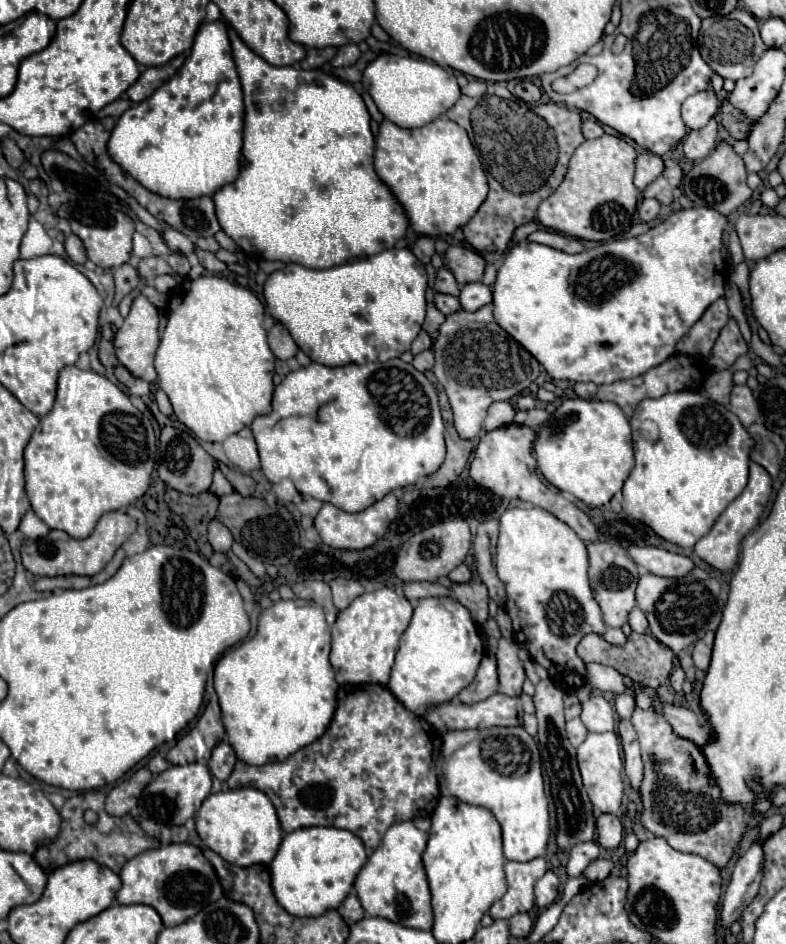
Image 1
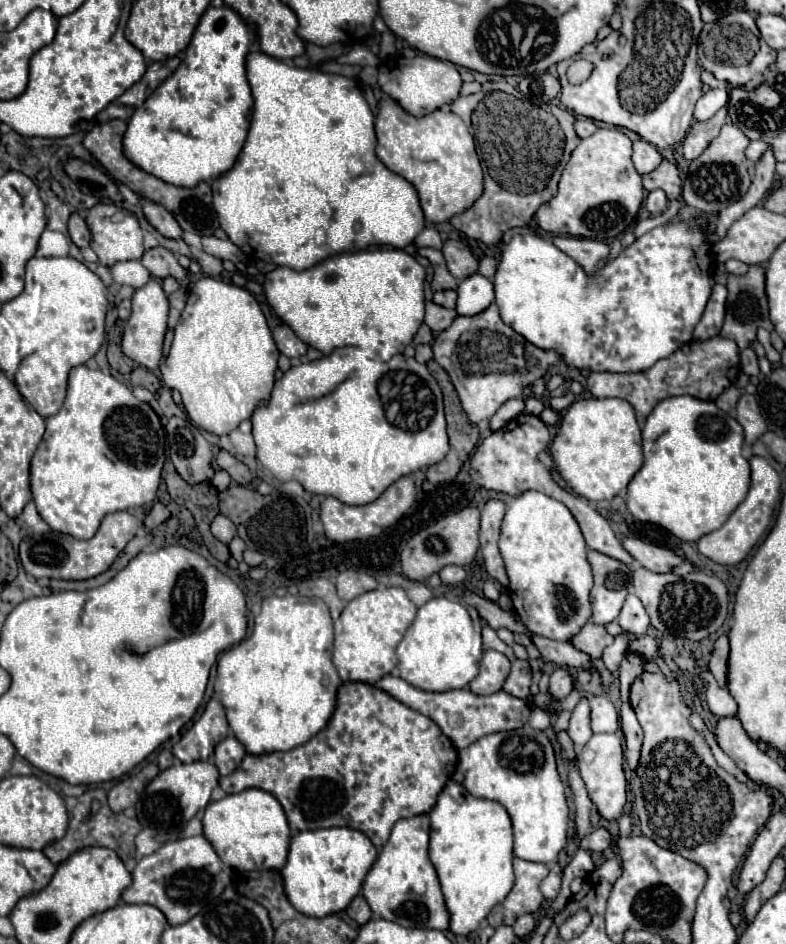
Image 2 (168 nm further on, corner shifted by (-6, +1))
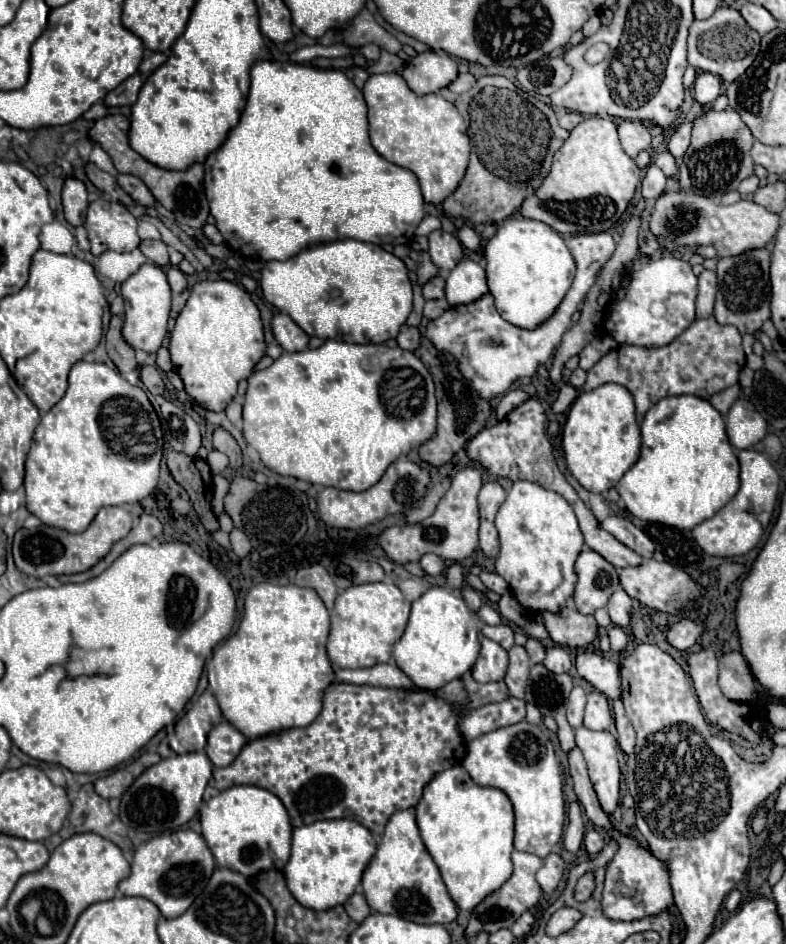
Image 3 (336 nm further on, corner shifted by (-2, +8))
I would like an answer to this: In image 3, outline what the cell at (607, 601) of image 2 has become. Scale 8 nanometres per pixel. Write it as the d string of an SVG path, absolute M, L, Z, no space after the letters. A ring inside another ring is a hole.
M584 549L576 561L578 583L574 591L574 605L584 615L606 607L610 595L620 587L618 569L600 553Z

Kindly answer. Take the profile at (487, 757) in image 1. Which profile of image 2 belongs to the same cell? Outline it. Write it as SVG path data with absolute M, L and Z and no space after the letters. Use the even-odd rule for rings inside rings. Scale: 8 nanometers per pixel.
M530 726L488 736L476 742L488 744L488 752L466 772L464 788L476 798L496 800L508 810L514 826L514 854L518 858L542 864L556 860L566 846L568 806L550 738Z

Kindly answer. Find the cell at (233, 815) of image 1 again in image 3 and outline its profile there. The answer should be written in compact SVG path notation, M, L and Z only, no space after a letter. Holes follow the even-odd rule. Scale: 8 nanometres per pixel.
M234 785L212 799L200 809L202 837L206 839L216 865L230 867L246 877L268 869L284 869L290 857L292 825L282 801L256 785Z

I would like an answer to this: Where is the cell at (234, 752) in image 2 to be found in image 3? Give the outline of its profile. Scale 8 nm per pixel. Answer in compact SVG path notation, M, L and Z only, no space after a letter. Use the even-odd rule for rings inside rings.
M218 723L208 733L206 753L214 763L214 767L226 767L236 759L238 751L244 745L246 745L246 737L236 727L232 727L230 723Z

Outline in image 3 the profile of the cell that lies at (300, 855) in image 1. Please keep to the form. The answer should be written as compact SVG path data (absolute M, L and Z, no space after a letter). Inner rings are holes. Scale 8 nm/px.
M352 819L316 821L306 827L296 827L292 833L292 853L286 863L284 877L290 893L302 907L324 911L342 905L362 879L366 863L376 851L372 833Z

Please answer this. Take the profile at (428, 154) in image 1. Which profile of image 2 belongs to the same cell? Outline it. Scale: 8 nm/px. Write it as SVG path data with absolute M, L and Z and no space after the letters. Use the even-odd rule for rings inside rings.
M384 96L378 102L376 136L376 156L386 168L414 184L428 222L448 222L454 214L468 210L482 194L482 166L476 154L474 138L462 118L448 108L438 108L422 118L416 118L400 108L396 100Z

